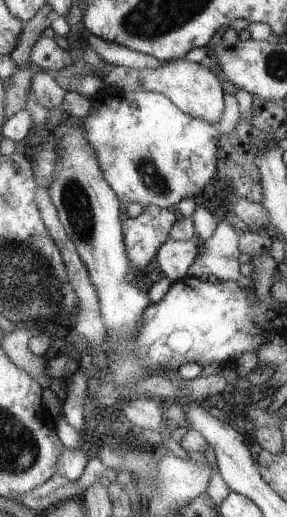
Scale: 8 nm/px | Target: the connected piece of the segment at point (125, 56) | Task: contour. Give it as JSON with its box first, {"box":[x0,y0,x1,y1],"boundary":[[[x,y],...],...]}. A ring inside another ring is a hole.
{"box":[86,33,167,68],"boundary":[[[91,33],[86,35],[86,43],[92,46],[104,61],[114,66],[126,66],[127,68],[157,68],[167,61],[162,61],[157,57],[134,51],[129,47],[112,43]]]}

